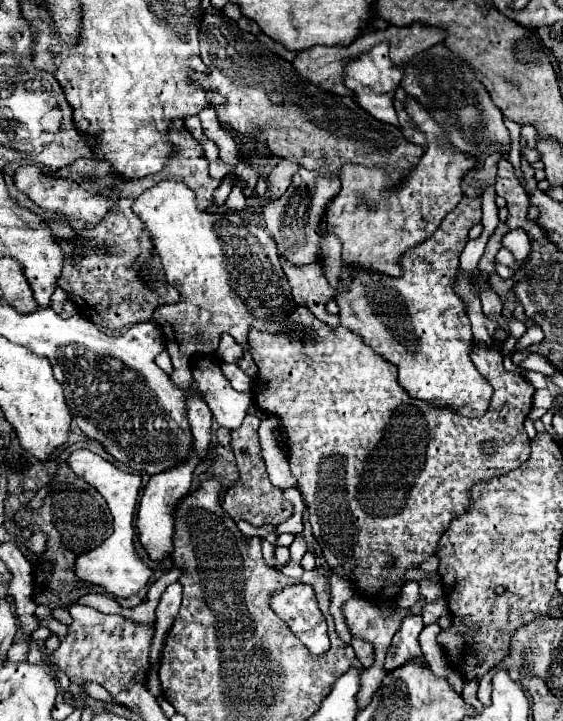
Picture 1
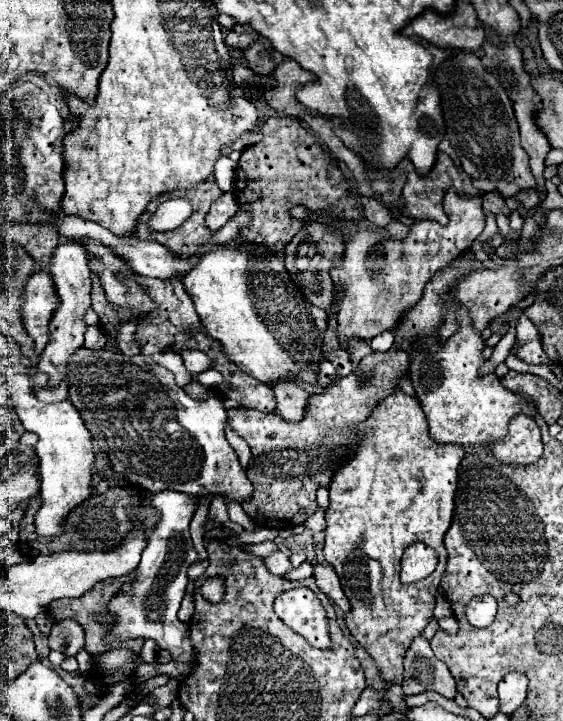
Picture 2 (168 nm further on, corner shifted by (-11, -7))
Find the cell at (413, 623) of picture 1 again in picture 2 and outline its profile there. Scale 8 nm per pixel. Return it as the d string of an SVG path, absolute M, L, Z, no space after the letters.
M424 636L414 638L404 658L402 690L406 696L432 690L432 692L442 694L444 698L456 698L456 680L448 672L446 664L434 656Z

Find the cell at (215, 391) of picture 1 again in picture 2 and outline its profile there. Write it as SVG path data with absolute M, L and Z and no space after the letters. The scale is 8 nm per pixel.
M84 346L72 356L66 384L70 390L70 402L80 410L94 442L108 454L112 468L136 488L148 492L176 490L188 496L226 496L240 504L252 496L254 486L246 478L236 452L224 438L226 408L222 406L222 398L214 396L212 390L208 400L194 400L176 386L174 374L158 366L150 356L124 356L110 348L86 350Z

